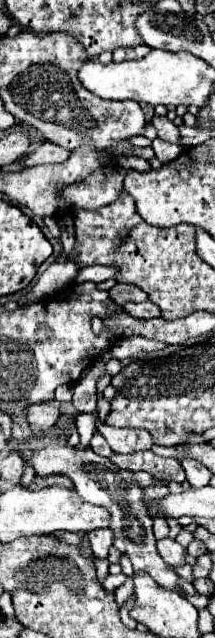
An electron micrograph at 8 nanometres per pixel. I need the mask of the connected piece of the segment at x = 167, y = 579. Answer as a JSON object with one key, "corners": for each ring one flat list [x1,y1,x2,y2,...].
{"corners":[[52,442,52,444,42,444,40,450,28,458,28,462,34,466,36,474,38,476,50,476,50,474,64,474,68,476,72,482,74,482,74,488,76,492,80,494,82,500,90,502,90,504,98,504,102,508,108,508,110,512,110,530,114,532,116,540,114,540,114,546,124,552,130,560,132,560,132,566,134,566,134,572,144,572,148,576,152,576,162,588,166,590,178,590,180,594,184,594,180,588,178,588,178,574,158,556,158,550,156,550,156,538,152,534,152,518,148,516,148,510,144,508,144,502,142,502,142,490,140,486,136,484,136,480,132,478,132,472,130,470,122,470,122,468,116,468,108,458,104,456,98,456,94,450,76,450,72,448,70,444,64,444,64,442]]}

